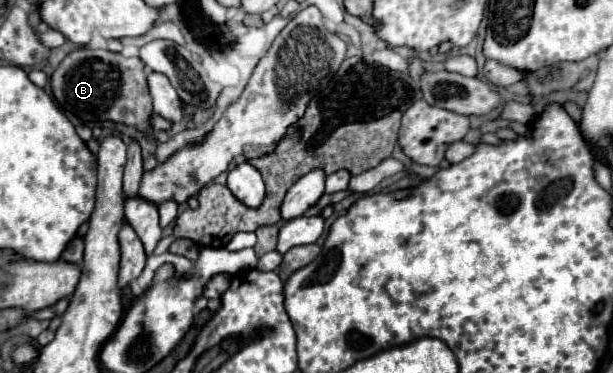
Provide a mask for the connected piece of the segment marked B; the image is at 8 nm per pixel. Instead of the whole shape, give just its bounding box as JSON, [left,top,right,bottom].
[49,49,169,141]

